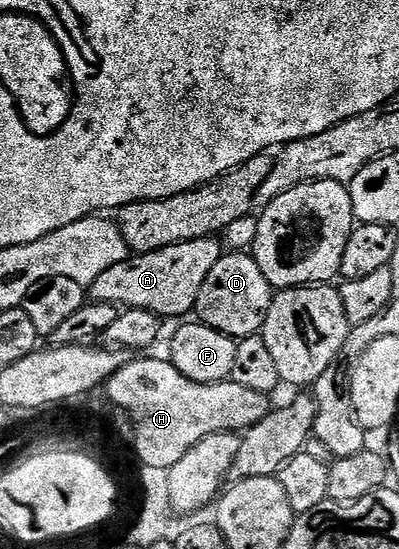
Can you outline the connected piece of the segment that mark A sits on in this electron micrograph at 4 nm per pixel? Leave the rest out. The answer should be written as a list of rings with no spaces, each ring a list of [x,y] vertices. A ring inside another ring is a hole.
[[[212,236],[134,254],[129,260],[104,270],[104,274],[89,285],[88,292],[100,302],[112,302],[123,309],[139,308],[161,318],[186,316],[189,312],[191,315],[197,309],[204,281],[208,274],[212,274],[212,266],[216,266],[223,255],[223,241]]]

